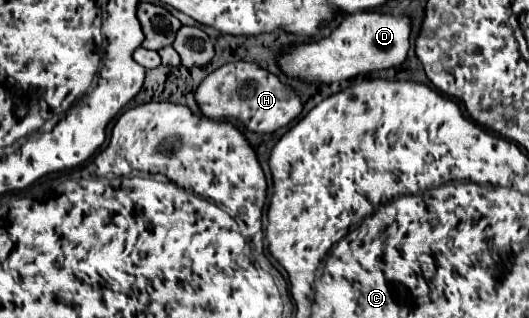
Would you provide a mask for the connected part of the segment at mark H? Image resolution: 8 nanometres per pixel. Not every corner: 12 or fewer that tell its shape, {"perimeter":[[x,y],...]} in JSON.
{"perimeter":[[227,63],[195,91],[207,119],[273,133],[299,95],[255,63]]}

